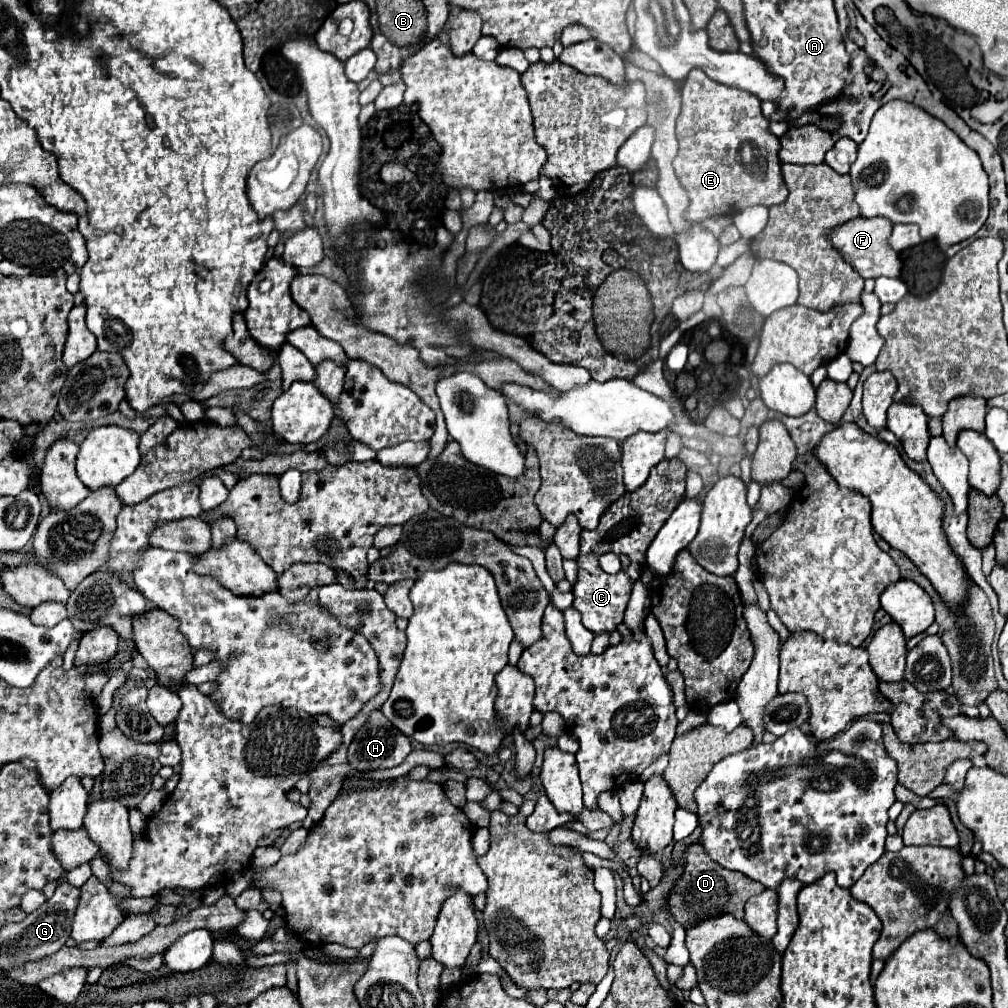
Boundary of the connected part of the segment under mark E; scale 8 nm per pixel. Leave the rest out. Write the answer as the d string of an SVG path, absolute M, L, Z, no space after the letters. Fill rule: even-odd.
M693 69L683 83L683 107L677 119L679 153L673 161L675 173L689 195L685 219L699 223L709 215L735 215L737 211L753 205L779 205L787 199L787 187L781 179L779 139L769 131L769 121L761 113L761 101L743 89L721 85L699 69Z

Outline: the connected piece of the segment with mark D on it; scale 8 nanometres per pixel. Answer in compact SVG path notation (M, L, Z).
M695 843L687 849L687 865L683 869L683 875L677 879L667 903L671 907L671 913L675 915L675 919L683 925L687 923L695 923L699 919L707 919L707 917L715 917L715 915L723 915L725 913L731 913L735 915L737 919L743 919L745 915L745 903L749 897L761 893L765 887L749 877L745 877L743 873L737 873L737 871L729 871L729 869L723 869L721 865L717 865L707 853L705 849Z

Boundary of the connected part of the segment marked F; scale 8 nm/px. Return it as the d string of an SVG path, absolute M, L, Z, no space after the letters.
M883 217L875 219L851 219L843 223L841 227L835 227L831 233L831 245L849 261L857 273L865 279L877 279L877 277L899 277L901 273L901 261L897 253L889 247L889 235L891 235L891 221Z

